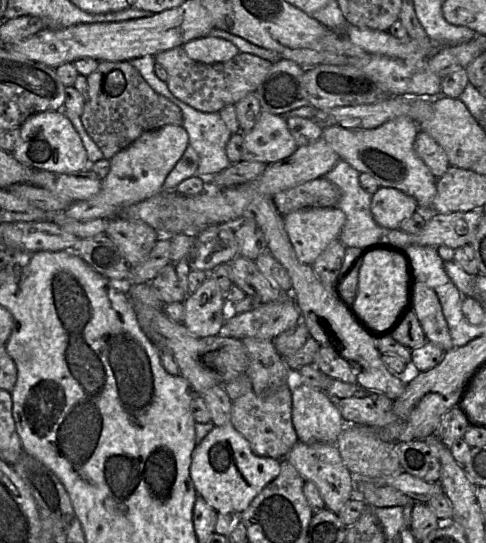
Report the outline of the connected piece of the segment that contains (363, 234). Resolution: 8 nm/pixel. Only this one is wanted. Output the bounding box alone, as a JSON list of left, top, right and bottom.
[324,159,386,250]

